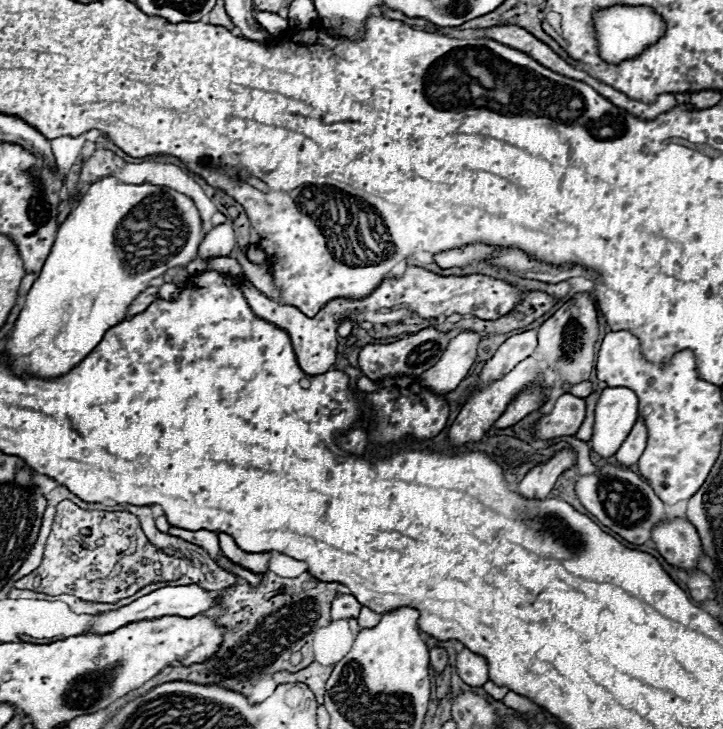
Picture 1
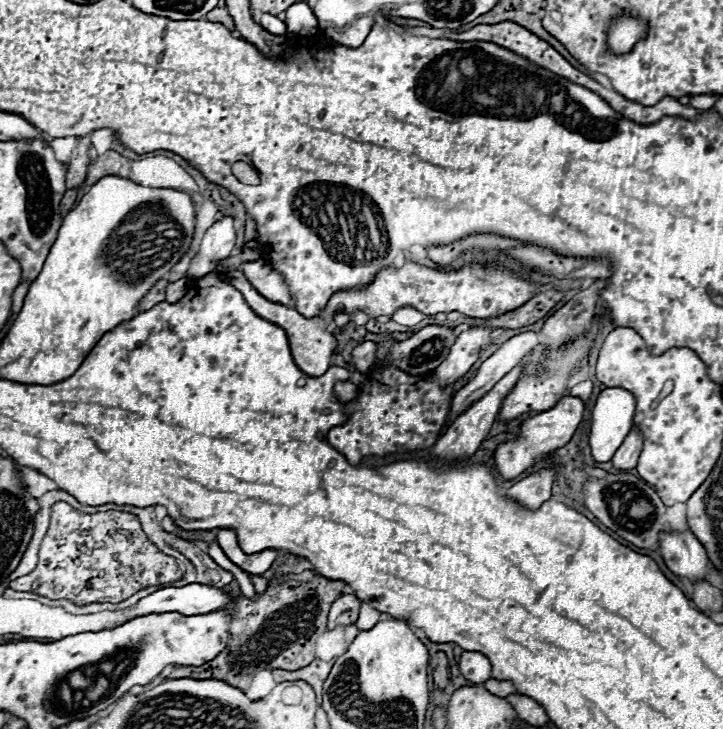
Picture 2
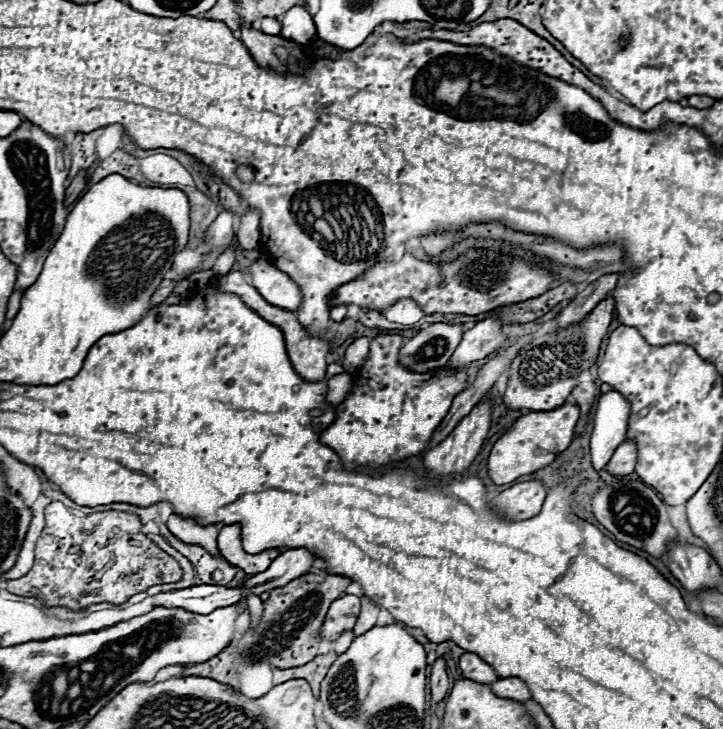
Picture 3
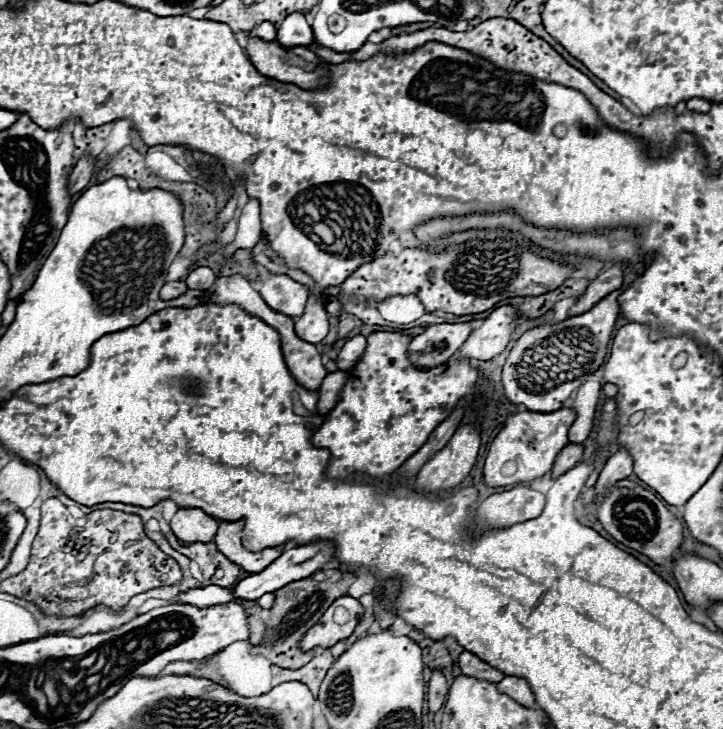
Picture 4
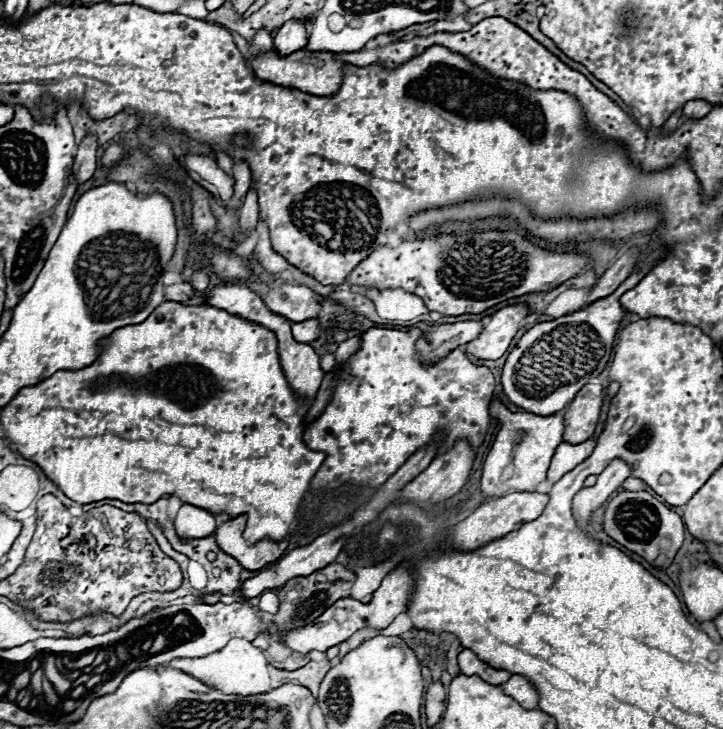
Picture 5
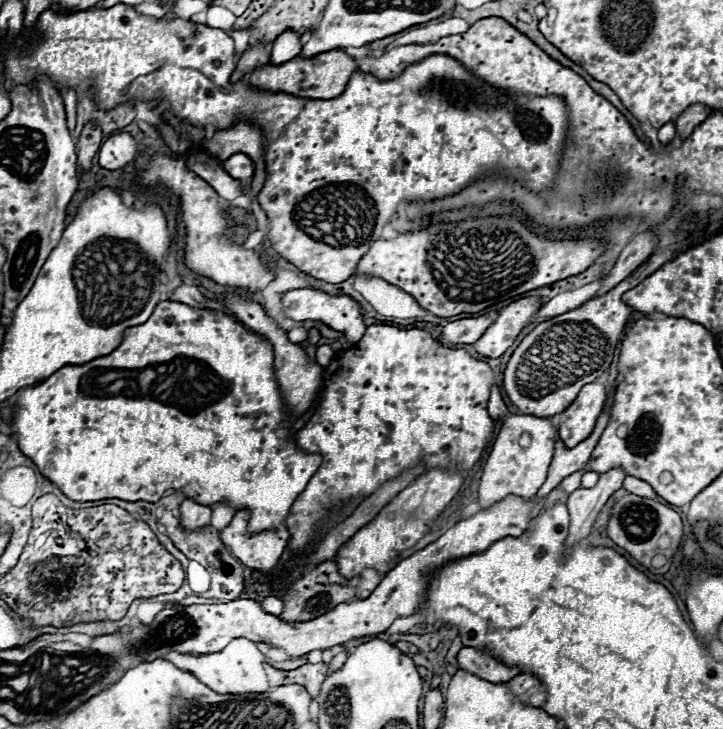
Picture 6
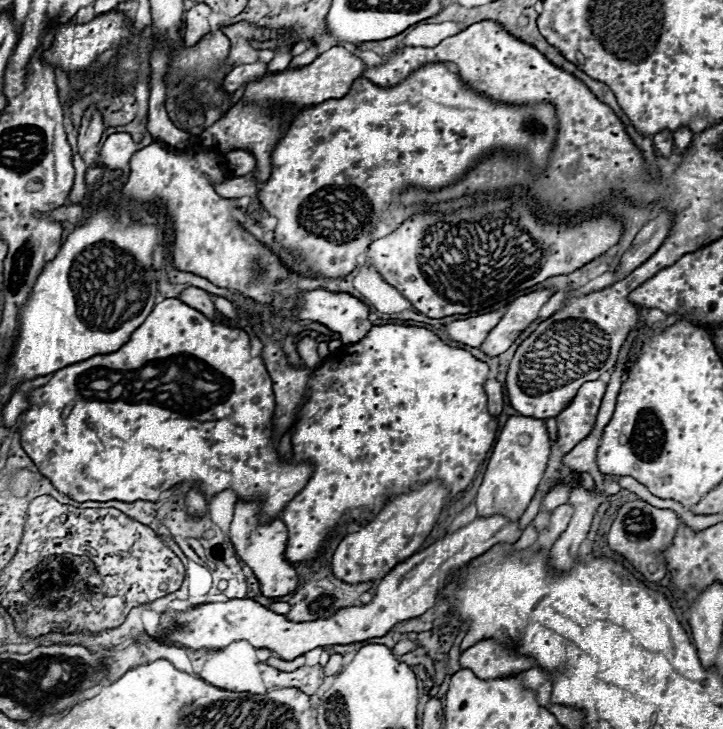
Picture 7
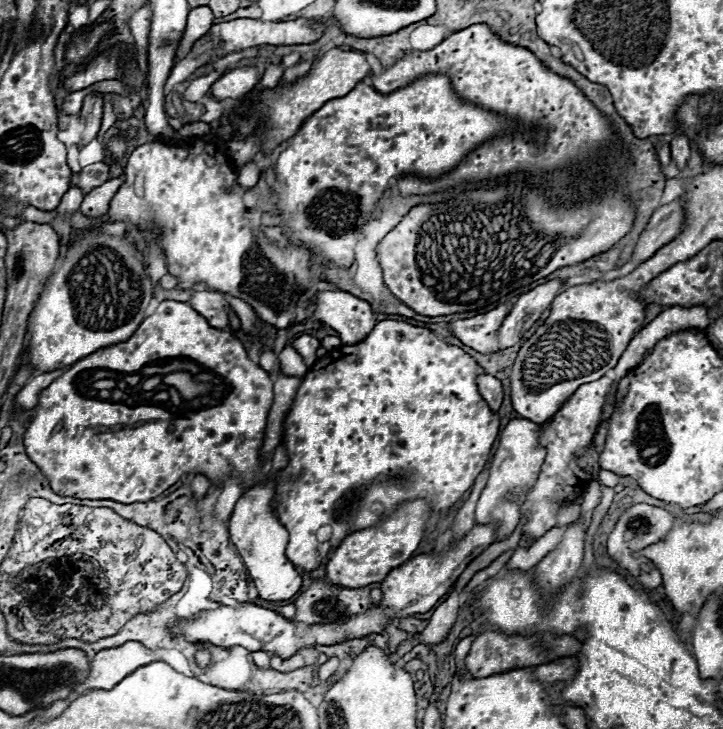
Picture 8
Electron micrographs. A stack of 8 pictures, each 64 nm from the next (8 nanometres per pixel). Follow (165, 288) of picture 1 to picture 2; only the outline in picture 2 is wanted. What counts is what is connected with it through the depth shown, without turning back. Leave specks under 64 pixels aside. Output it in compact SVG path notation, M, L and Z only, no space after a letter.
M182 278L182 280L170 282L170 284L166 286L166 300L168 300L168 302L180 300L180 296L184 296L184 292L186 292L188 282L190 282L190 278Z

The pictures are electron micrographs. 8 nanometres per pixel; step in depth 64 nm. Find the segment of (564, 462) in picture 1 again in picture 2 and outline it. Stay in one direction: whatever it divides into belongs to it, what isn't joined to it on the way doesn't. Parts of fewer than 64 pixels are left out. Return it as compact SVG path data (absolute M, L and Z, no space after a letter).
M542 468L530 476L526 476L524 480L520 480L518 484L514 484L506 496L514 498L516 502L524 504L526 508L540 508L540 504L544 504L552 494L552 482L556 476L556 468Z

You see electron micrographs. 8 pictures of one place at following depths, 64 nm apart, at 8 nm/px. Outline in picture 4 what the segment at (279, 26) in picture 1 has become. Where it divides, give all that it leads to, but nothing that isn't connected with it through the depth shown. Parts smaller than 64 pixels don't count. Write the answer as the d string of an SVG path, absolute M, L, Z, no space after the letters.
M260 22L252 32L256 32L256 36L264 36L264 40L274 40L276 38L276 30L278 30L276 24Z

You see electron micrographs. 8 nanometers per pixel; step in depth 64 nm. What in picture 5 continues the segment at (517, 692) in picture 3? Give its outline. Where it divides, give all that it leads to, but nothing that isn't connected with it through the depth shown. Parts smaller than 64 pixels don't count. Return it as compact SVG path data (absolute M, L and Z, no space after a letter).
M514 674L514 676L510 676L510 680L502 682L500 686L520 706L524 706L524 708L536 708L538 706L538 692L536 692L536 688L524 676Z

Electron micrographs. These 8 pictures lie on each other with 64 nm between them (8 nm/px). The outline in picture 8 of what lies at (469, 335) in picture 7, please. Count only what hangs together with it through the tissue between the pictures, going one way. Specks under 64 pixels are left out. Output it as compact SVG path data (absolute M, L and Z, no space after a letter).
M502 304L486 314L478 314L466 320L458 320L452 324L452 334L466 346L482 352L496 352L496 328L500 328L504 316L510 312L512 304Z

